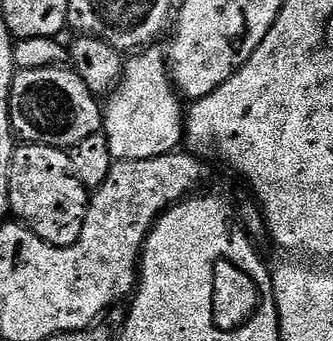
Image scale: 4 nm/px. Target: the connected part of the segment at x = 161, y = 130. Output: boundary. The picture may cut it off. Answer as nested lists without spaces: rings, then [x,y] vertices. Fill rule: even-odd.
[[[156,49],[141,50],[127,60],[123,79],[120,80],[115,91],[107,96],[106,106],[102,111],[102,133],[108,138],[113,160],[153,159],[154,157],[170,155],[179,148],[176,146],[181,146],[184,138],[186,111],[183,106],[180,108],[181,96],[172,86],[172,76],[168,73],[165,52],[152,50]]]

